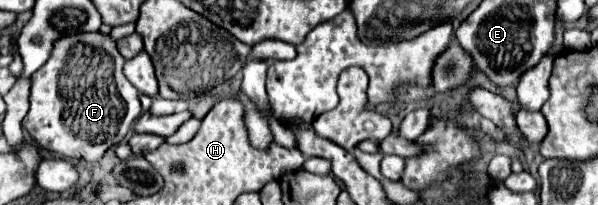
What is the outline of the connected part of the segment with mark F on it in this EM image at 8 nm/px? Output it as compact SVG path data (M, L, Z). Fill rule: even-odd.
M88 32L88 34L76 34L76 36L64 36L56 42L56 48L52 48L52 56L48 60L48 64L44 64L44 68L40 68L40 72L36 72L32 76L32 90L30 90L30 110L26 114L26 118L22 120L22 128L34 138L34 142L44 148L50 150L62 158L78 158L78 160L86 160L86 162L96 162L102 158L102 154L110 148L116 146L130 130L132 122L140 116L140 100L138 100L138 90L126 80L126 76L122 74L122 66L124 66L124 58L120 56L120 52L116 52L116 42L110 36L104 36L100 32Z

